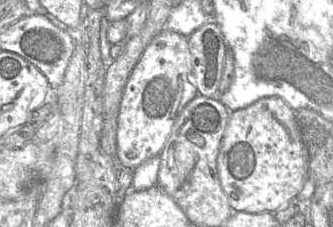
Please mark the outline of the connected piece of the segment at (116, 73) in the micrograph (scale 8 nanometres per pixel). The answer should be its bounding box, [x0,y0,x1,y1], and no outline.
[104,33,146,114]

